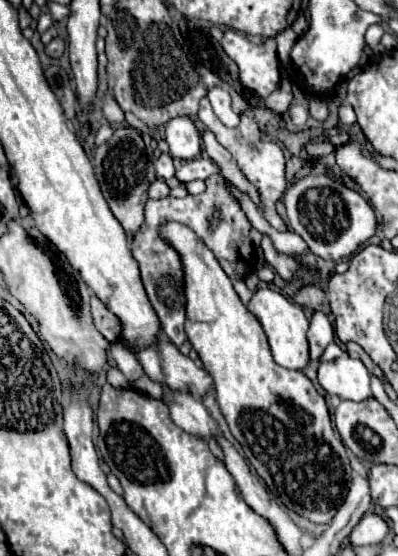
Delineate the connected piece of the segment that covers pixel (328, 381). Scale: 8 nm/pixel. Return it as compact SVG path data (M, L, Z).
M342 354L332 362L322 362L318 368L320 386L344 400L366 400L370 396L370 374L360 360Z

